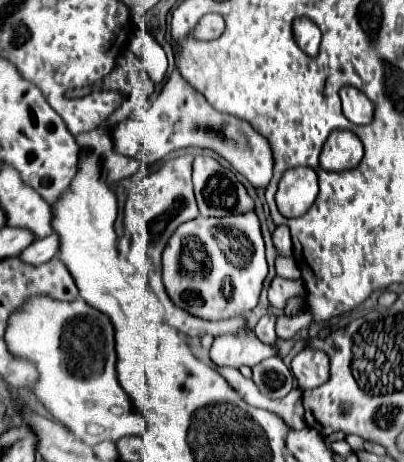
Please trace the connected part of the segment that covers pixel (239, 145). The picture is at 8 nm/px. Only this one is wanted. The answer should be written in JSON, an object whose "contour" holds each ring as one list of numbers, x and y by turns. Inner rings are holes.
{"contour":[[172,71,164,81,158,97,148,109,136,109,126,121,112,129,112,145,116,153,134,157,144,165,152,165,176,149,204,147,224,157,238,173,242,173,256,189,266,189,272,179,272,149,256,129,238,117,216,111,204,95,190,87,180,73]]}

